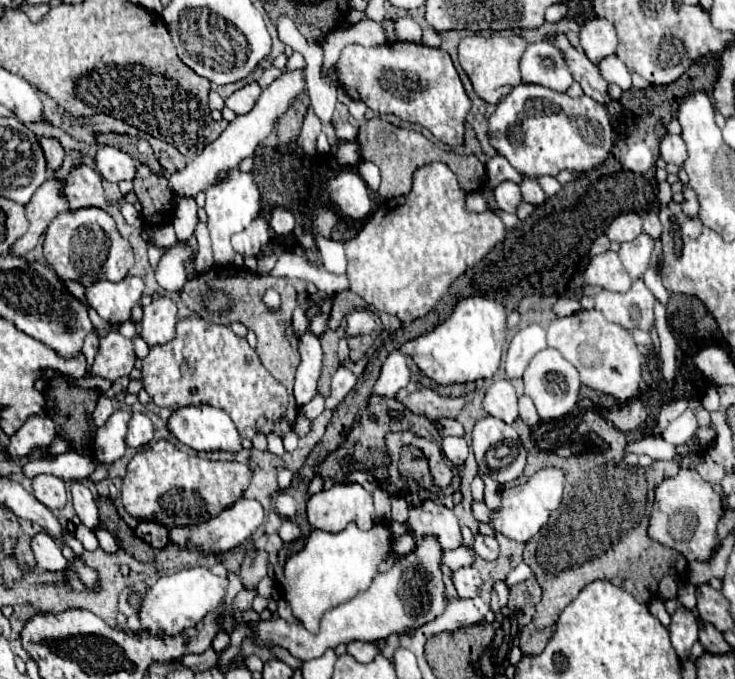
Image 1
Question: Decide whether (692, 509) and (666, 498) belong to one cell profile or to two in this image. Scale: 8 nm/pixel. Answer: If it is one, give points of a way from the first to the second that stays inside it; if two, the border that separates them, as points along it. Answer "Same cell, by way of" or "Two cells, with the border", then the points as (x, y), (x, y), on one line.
Same cell, by way of (681, 499)

